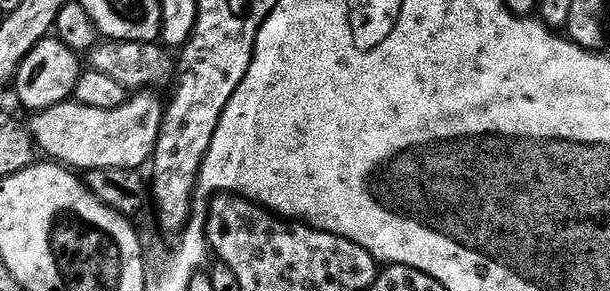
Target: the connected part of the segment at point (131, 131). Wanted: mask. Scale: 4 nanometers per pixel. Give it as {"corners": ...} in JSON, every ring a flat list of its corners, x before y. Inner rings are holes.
{"corners":[[141,90,134,98,111,110,95,110,76,102,56,104,42,112,32,113,27,129,42,153,50,161,70,170,91,168,132,168,141,170,150,163,159,138,163,100,152,91]]}

